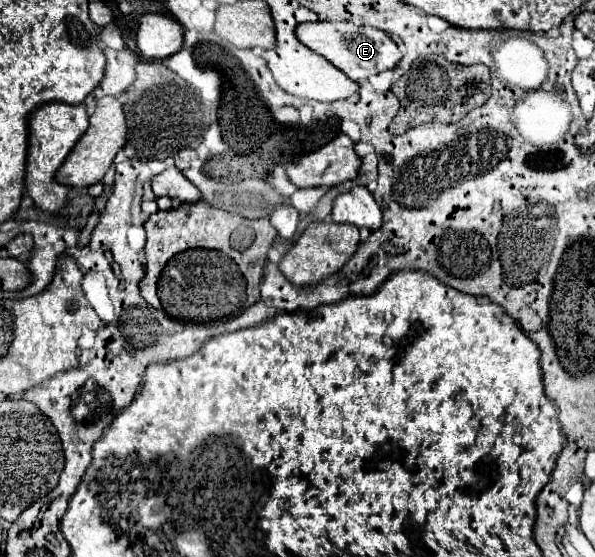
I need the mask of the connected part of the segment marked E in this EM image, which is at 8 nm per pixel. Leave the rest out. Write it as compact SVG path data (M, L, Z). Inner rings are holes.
M348 21L304 23L302 27L298 27L298 39L318 55L326 57L332 65L340 67L340 71L344 71L352 81L362 81L382 71L394 69L402 59L402 53L398 45L390 39L390 35L372 27L358 27Z

